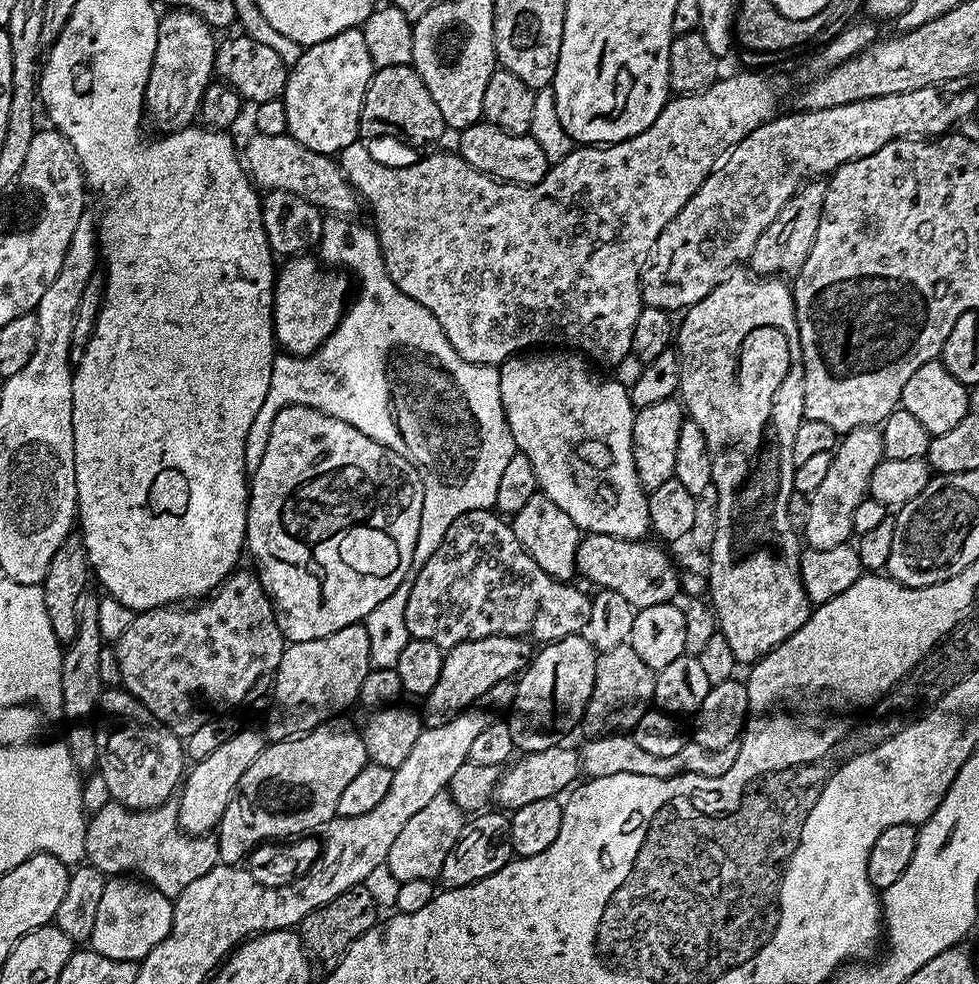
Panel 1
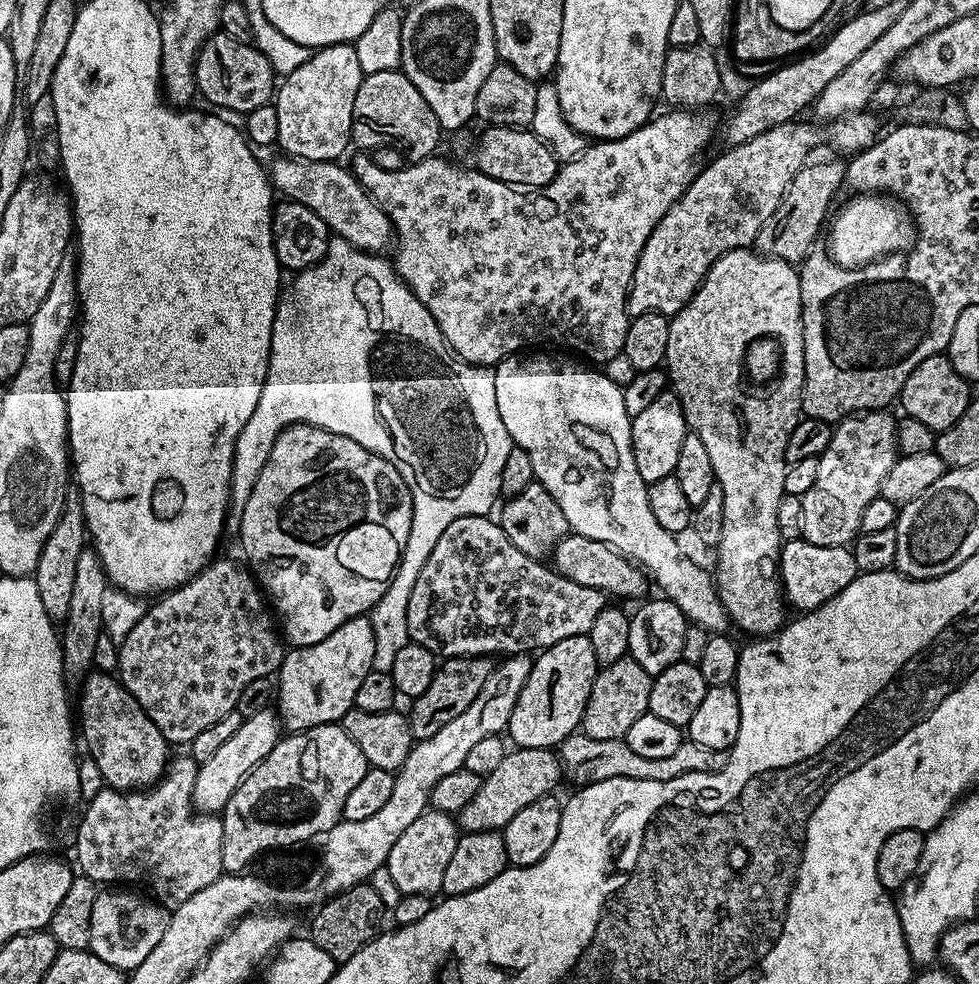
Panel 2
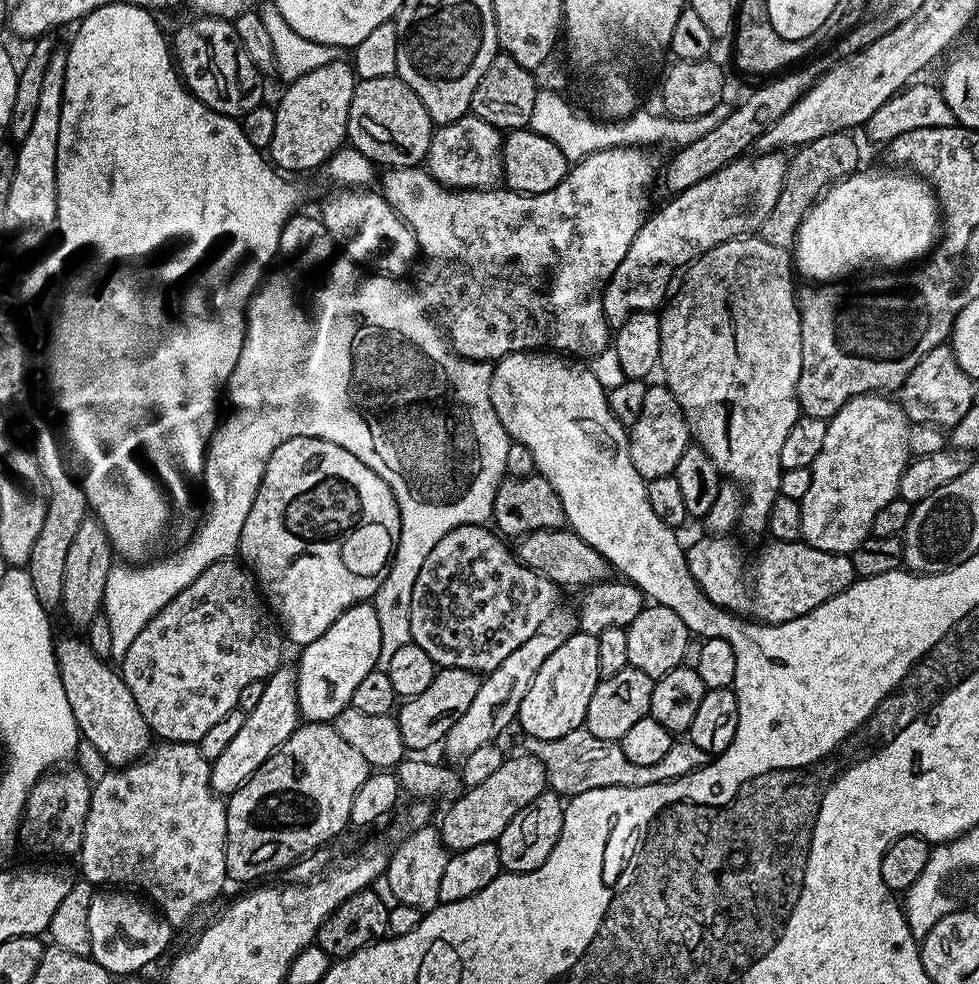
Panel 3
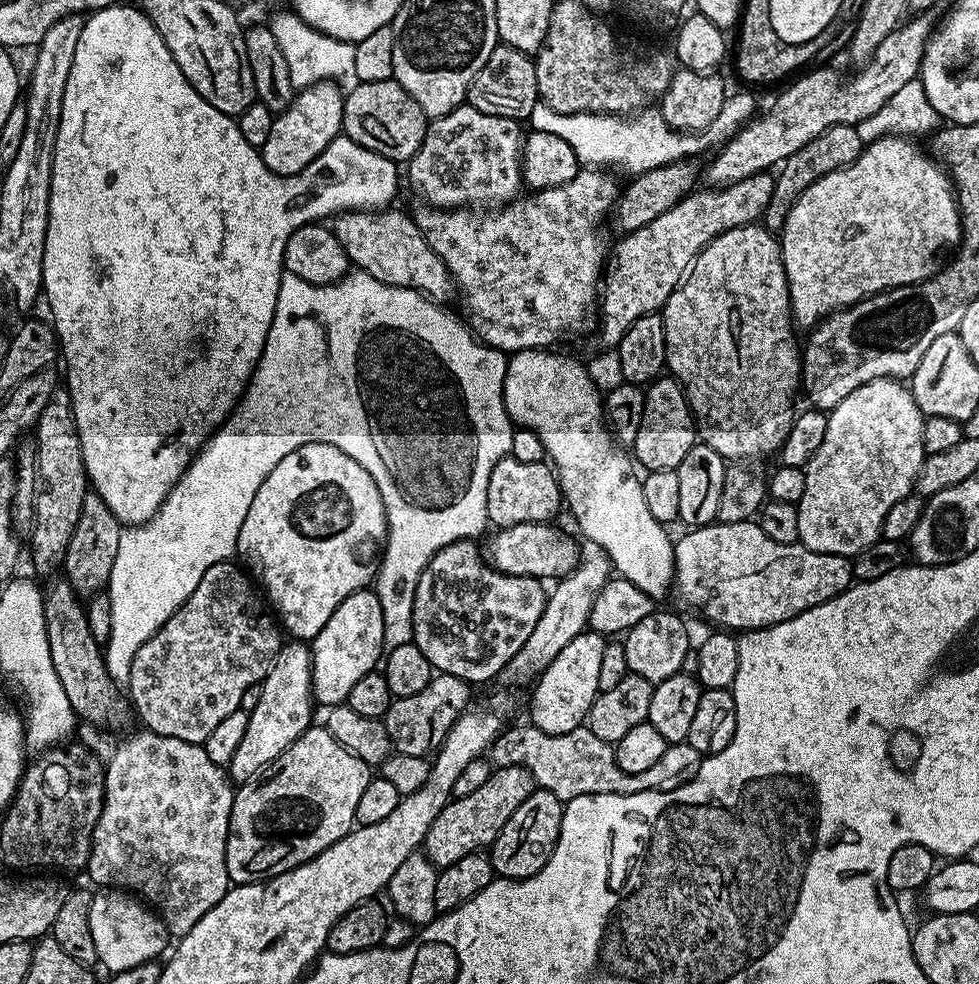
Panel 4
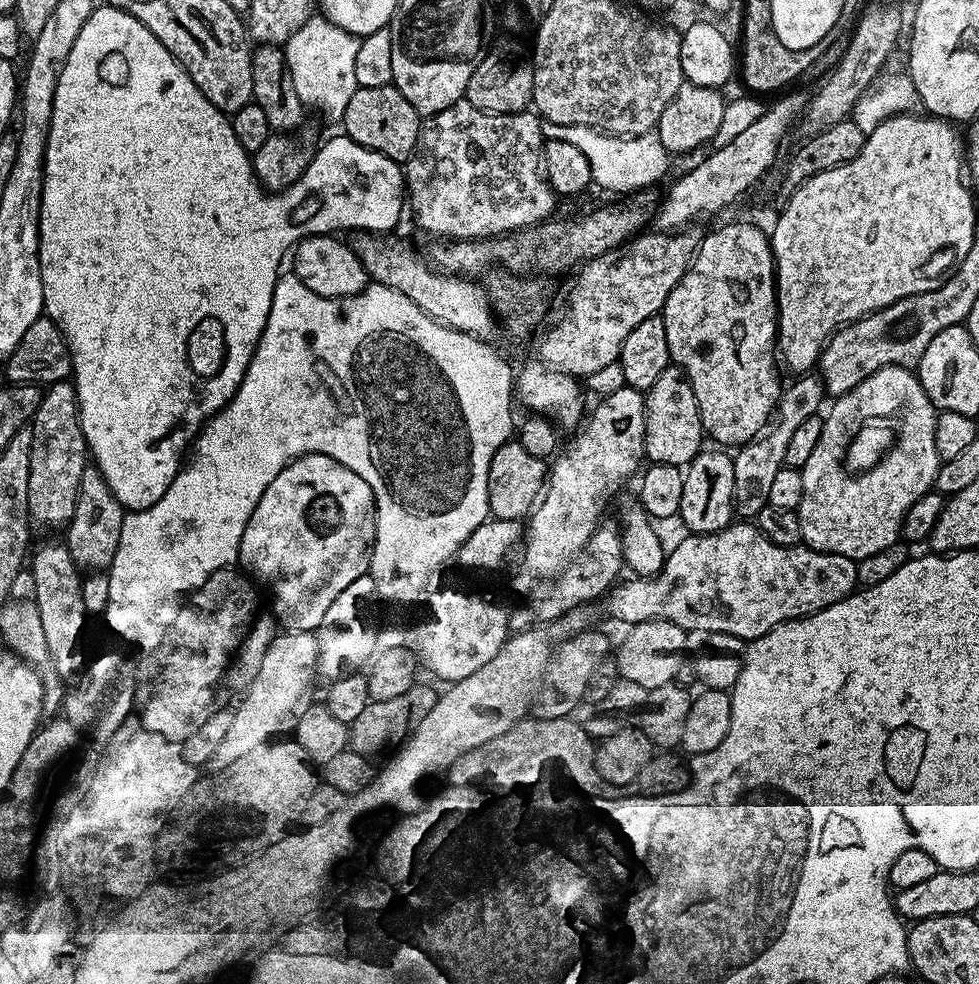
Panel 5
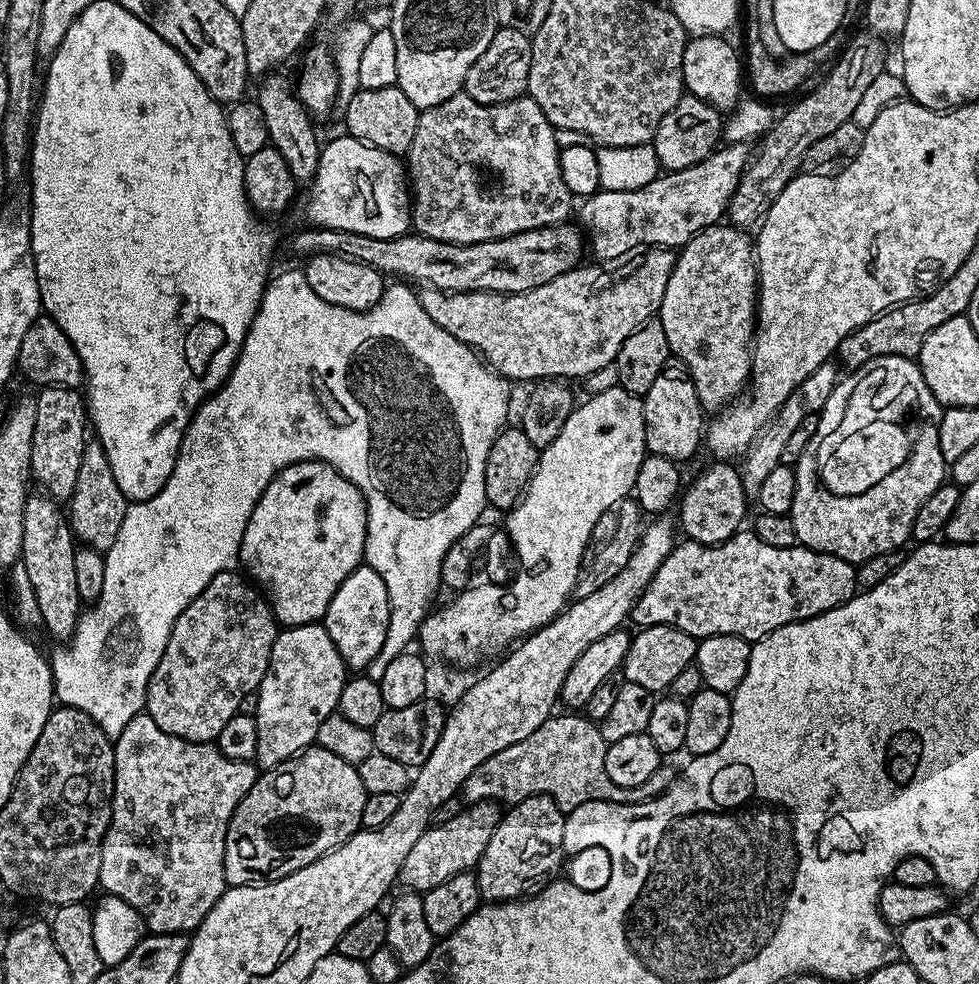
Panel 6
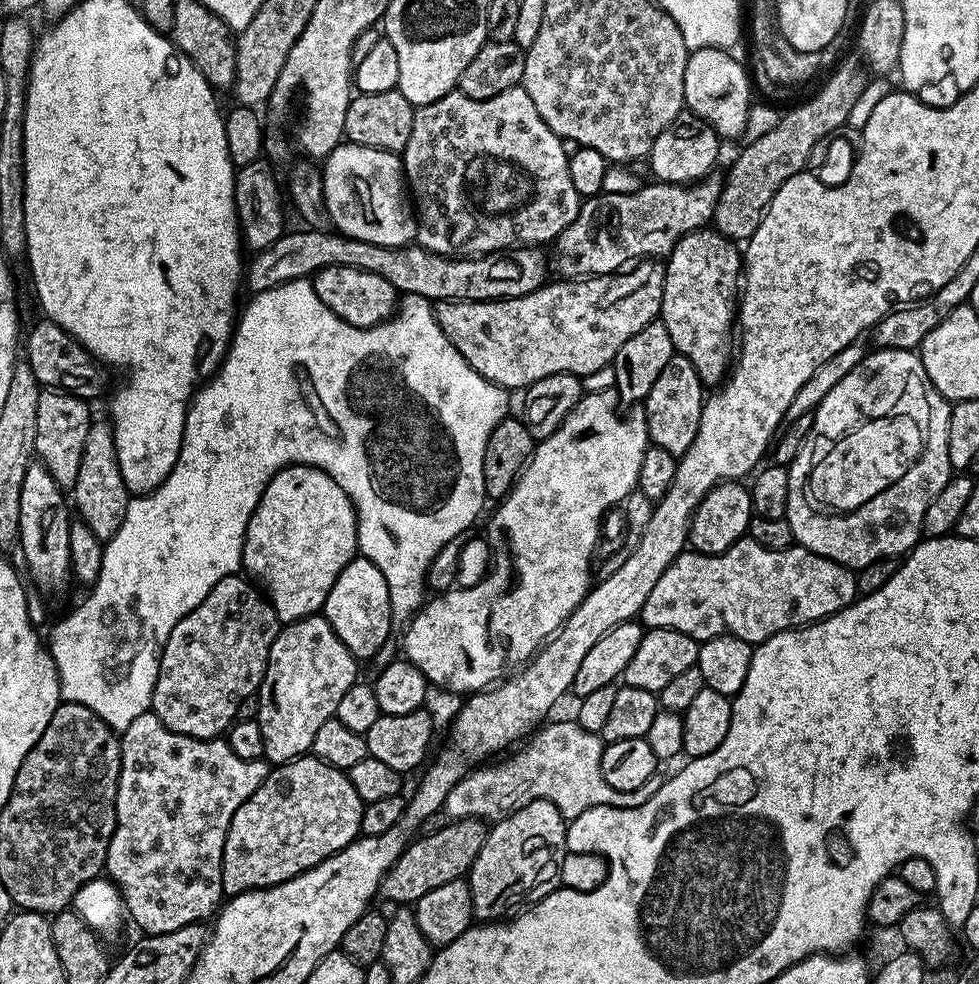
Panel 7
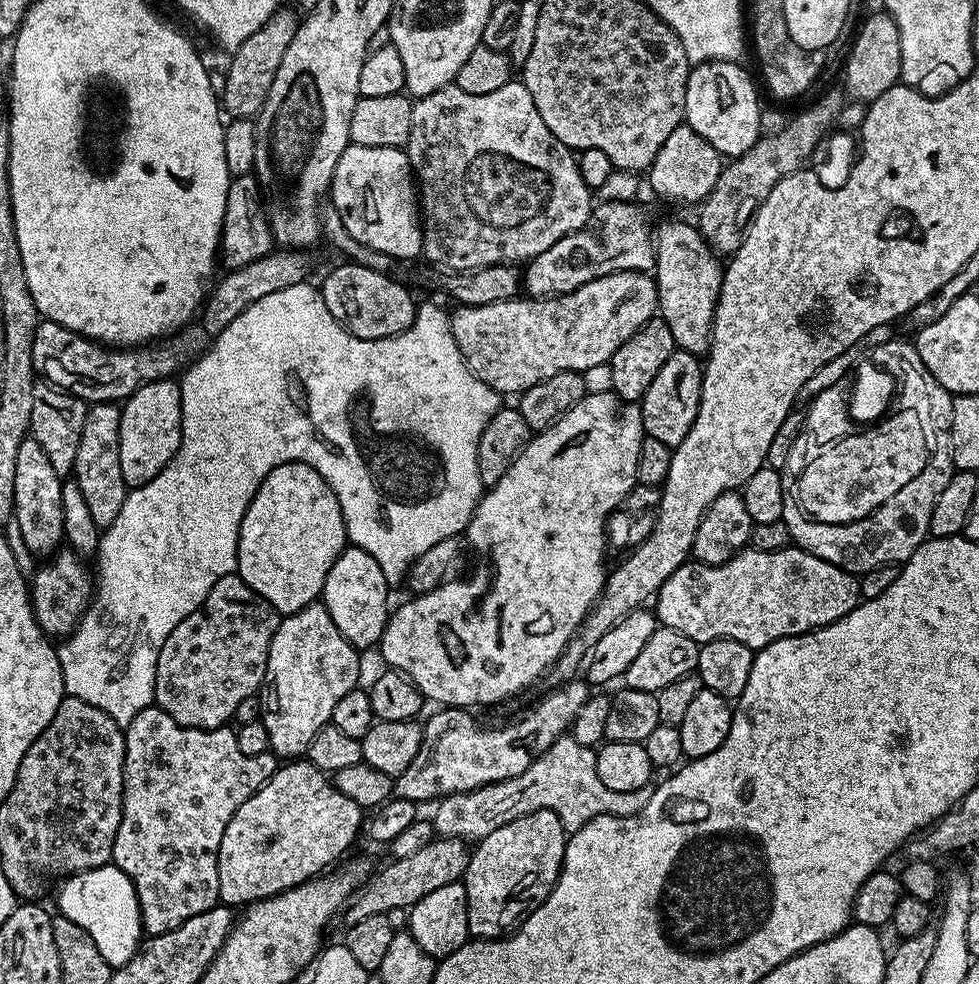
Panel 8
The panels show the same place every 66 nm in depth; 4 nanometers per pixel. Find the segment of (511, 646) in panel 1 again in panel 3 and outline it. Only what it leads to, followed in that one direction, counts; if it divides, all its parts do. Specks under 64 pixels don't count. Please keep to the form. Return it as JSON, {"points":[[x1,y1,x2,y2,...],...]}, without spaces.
{"points":[[440,668,430,686,422,690,422,694,407,697,395,713,398,730,402,730,405,749,424,754,427,748,432,748,435,744,437,747,450,730,450,726,454,726,454,722,458,722,458,718,462,718,462,714,470,710,470,702,474,702,474,694,478,694,480,682,481,677,470,670]]}

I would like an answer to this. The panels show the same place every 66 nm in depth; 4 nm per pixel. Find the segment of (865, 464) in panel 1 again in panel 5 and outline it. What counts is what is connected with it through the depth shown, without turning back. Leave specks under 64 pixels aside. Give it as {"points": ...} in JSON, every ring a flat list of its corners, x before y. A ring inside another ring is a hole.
{"points":[[912,368,878,370,833,404,836,404,832,408,833,428,831,424,830,431,825,430,822,438,818,438,814,454,806,458,802,469,802,502,798,509,802,540,814,552,842,554,859,562,862,558,870,558,870,554,878,554,878,550,886,550,886,546,897,543,901,539,900,527,902,518,906,518,906,510,910,510,910,506,914,506,922,494,933,491,942,463,938,450,934,450,934,422,938,410,930,402,926,390,922,390,920,377],[862,428,886,430,890,438,884,450,872,462,882,466,860,478,860,466,852,468,842,448,846,446,850,452,848,440,854,438,854,434]]}

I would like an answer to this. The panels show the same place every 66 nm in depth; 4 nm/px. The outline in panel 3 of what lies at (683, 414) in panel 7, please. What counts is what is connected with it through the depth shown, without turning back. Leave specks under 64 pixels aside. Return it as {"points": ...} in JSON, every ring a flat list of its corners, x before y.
{"points":[[653,383,646,394,646,402,642,402,642,414,638,414,628,432,630,462,634,462,634,470,638,470,646,482,673,475,678,466,678,458,682,458,689,443,688,423,682,414,682,406,678,406,678,398,674,398,672,391,663,383]]}

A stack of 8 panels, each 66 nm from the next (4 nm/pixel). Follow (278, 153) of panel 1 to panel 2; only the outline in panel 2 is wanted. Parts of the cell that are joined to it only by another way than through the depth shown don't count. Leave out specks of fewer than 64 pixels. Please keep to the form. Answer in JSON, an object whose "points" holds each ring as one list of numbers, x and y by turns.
{"points":[[281,155,280,160,270,164,270,179,273,189,281,197,296,200,304,204,322,222,326,222,333,237,345,240,354,248,369,254,383,253,383,248,390,244,393,235,390,218,364,191,359,180,352,175,343,163,331,160,297,160,294,156]]}

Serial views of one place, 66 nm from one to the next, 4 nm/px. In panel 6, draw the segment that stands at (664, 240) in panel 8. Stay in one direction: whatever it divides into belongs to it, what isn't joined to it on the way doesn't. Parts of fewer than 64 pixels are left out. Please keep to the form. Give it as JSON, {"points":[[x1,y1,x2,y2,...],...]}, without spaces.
{"points":[[728,222,711,224,706,230,699,232,694,239,679,249,676,264,672,267,672,273,670,274,670,282,666,282,666,294,660,303,658,319,662,322,662,330,666,330,668,351,675,359,684,363,684,372,694,382,694,390,698,390,698,402,704,408,705,413,708,414,715,414,731,404,737,396,745,391,752,375,752,346,754,343,756,310,758,307,758,273,756,270,754,240,751,235,748,235,747,231,741,230]]}

